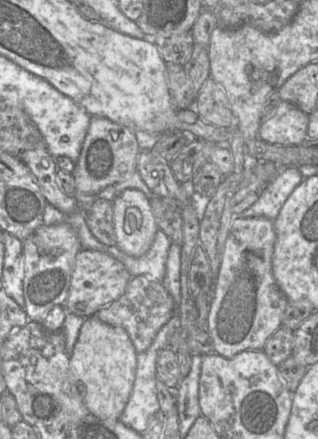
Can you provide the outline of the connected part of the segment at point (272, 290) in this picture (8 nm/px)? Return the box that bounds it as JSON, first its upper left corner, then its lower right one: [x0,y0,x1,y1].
[207,216,289,358]

